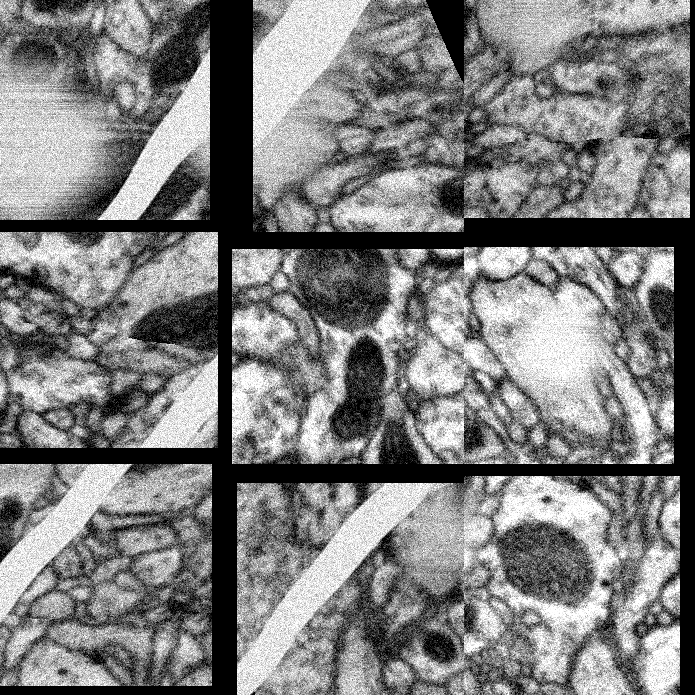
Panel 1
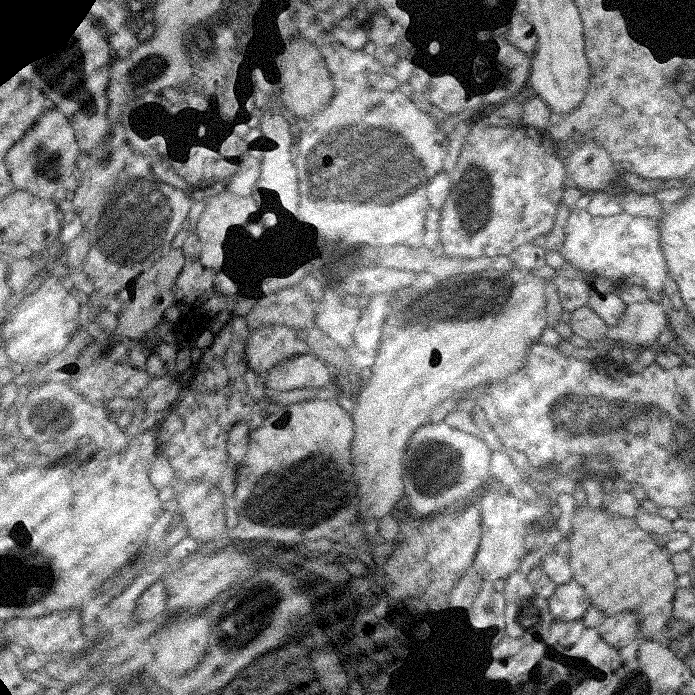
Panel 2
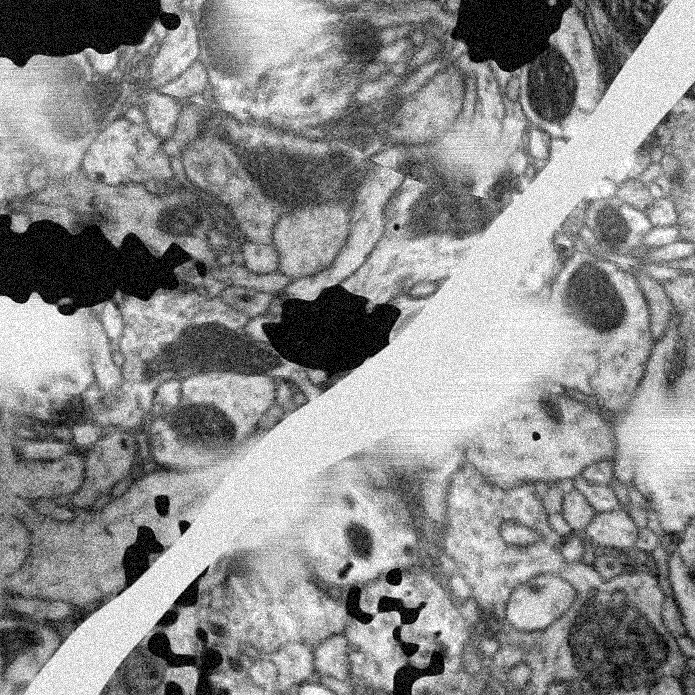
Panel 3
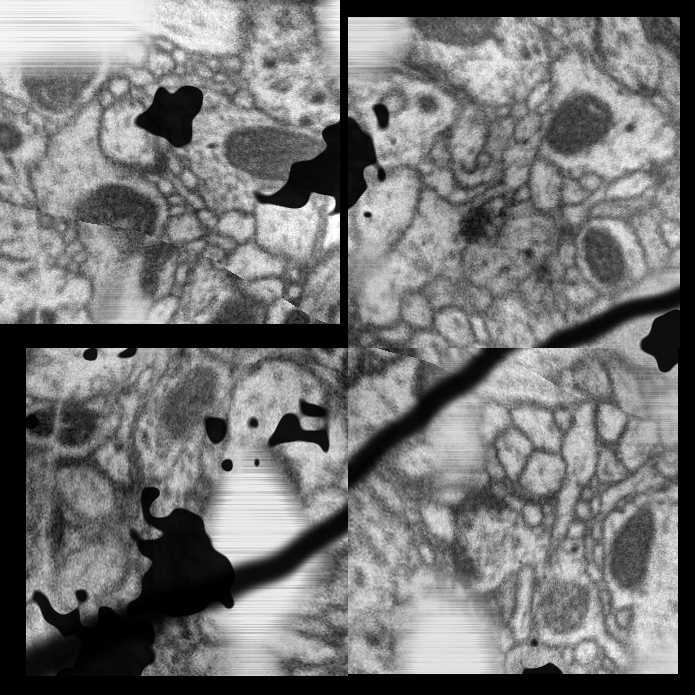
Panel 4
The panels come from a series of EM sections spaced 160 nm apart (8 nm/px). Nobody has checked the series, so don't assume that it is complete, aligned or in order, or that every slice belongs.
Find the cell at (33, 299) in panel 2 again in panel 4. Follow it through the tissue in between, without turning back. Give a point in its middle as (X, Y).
(130, 133)

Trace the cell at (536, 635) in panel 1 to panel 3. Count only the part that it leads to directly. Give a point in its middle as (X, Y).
(446, 219)

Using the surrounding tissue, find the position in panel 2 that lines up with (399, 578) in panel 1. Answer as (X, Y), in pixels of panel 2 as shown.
(528, 123)

